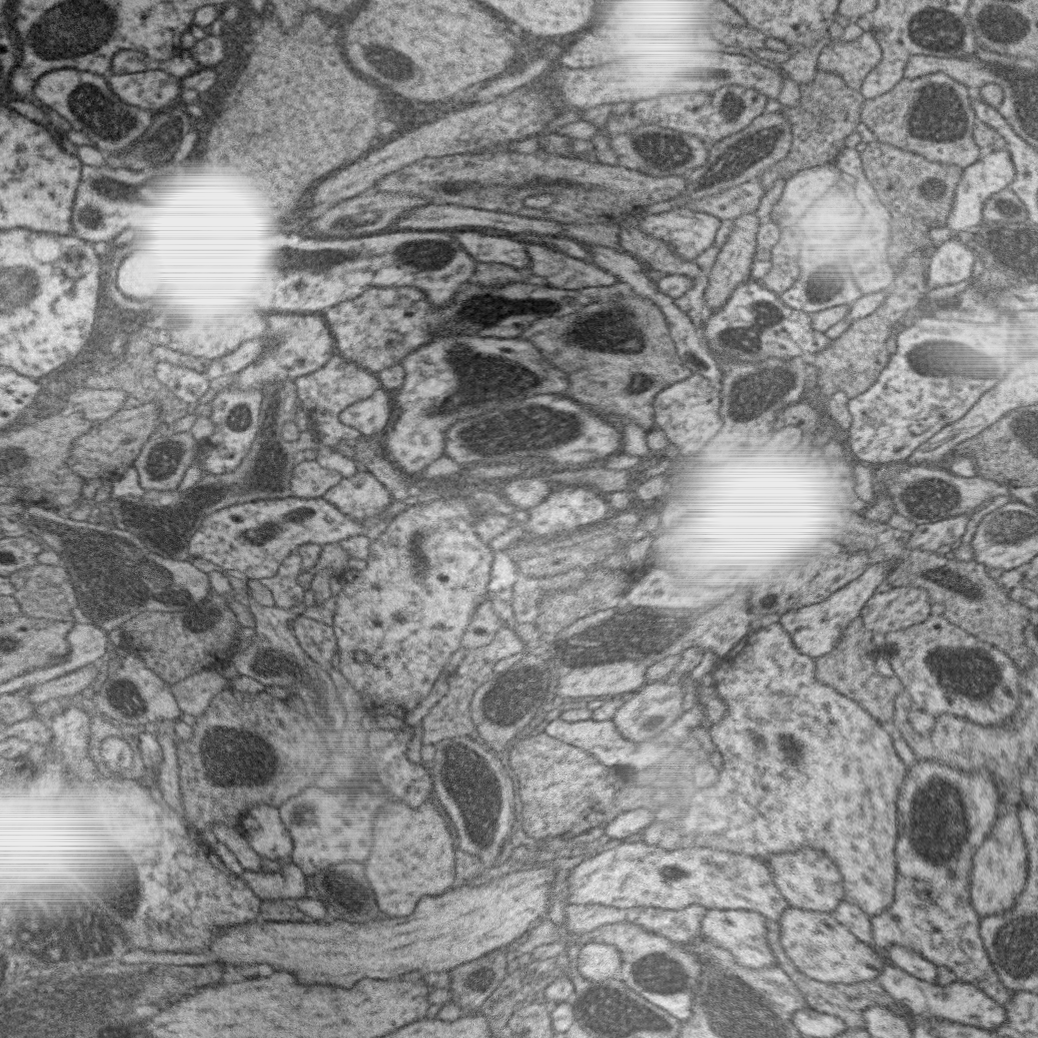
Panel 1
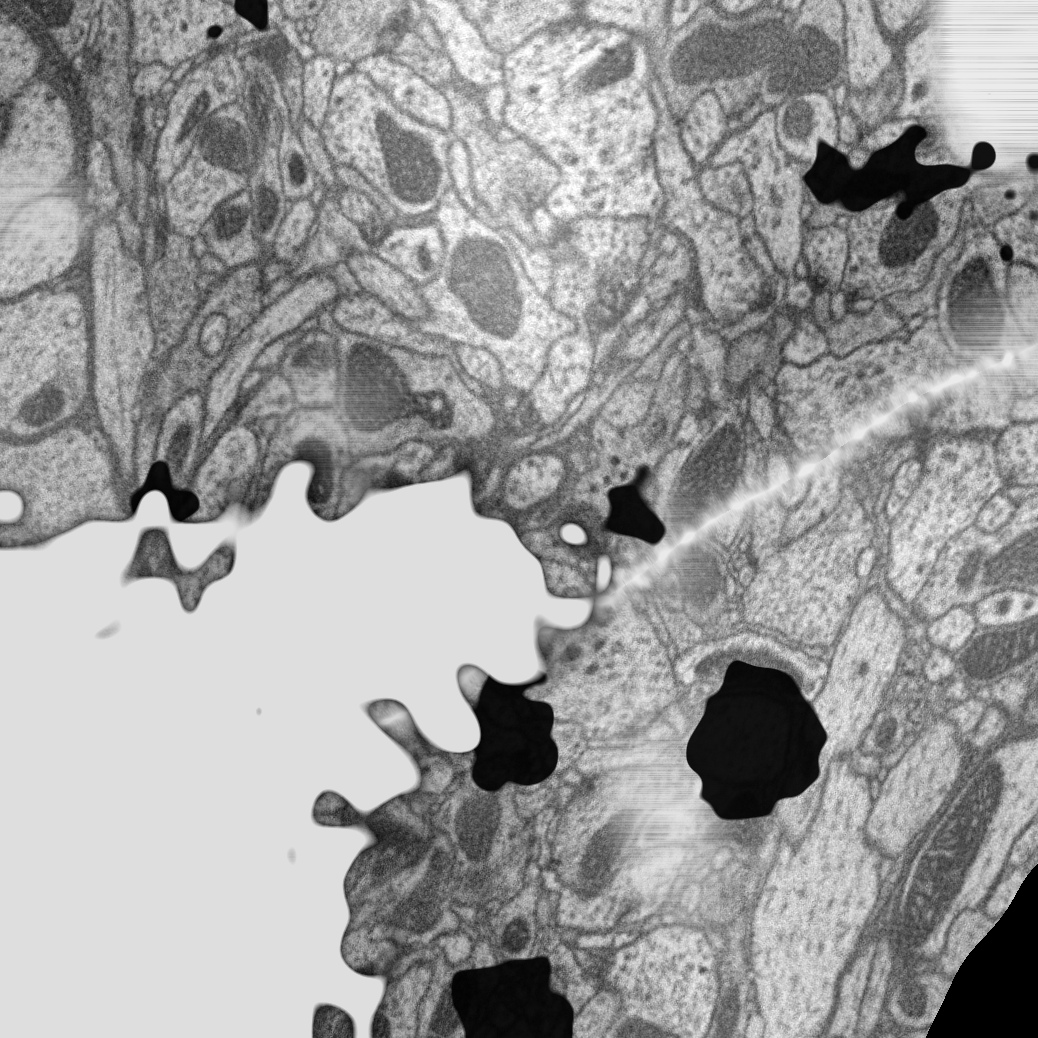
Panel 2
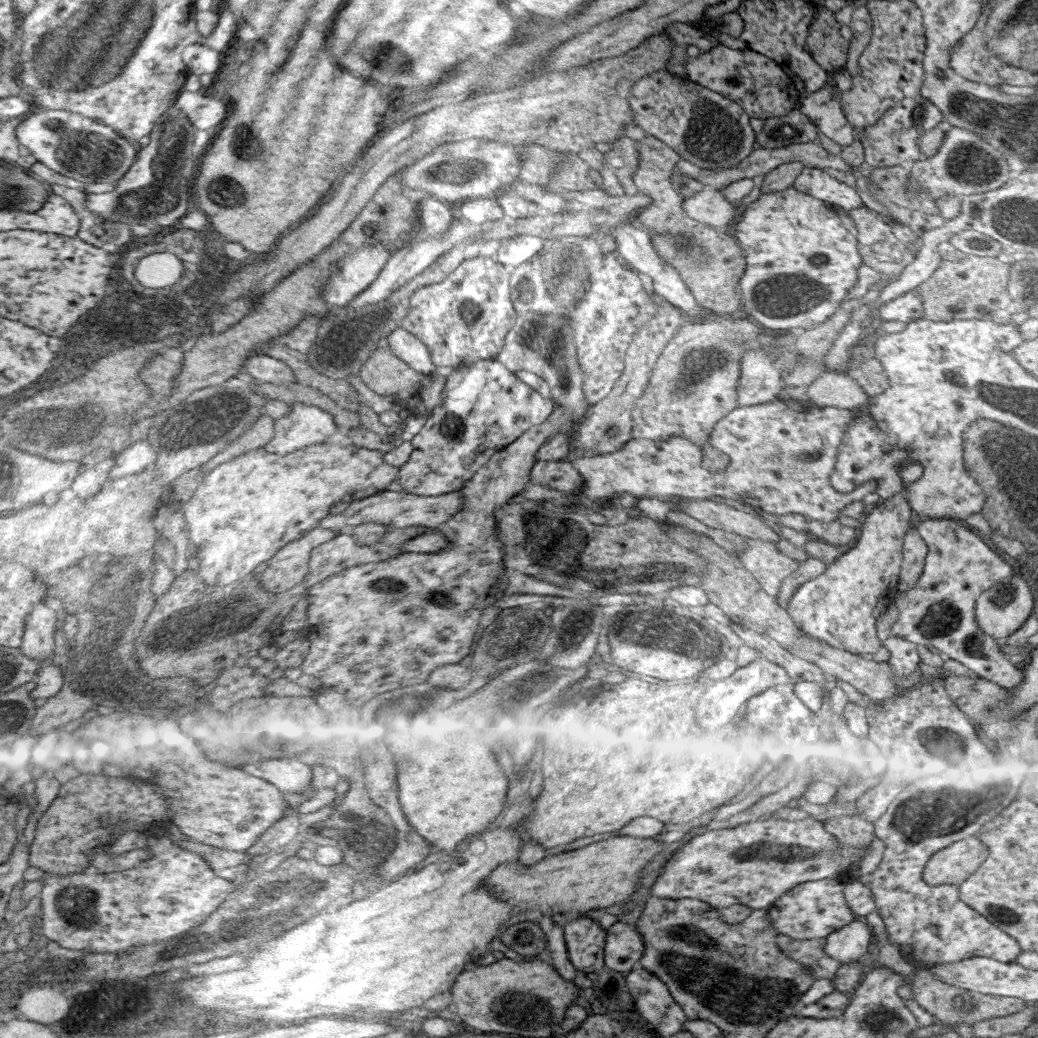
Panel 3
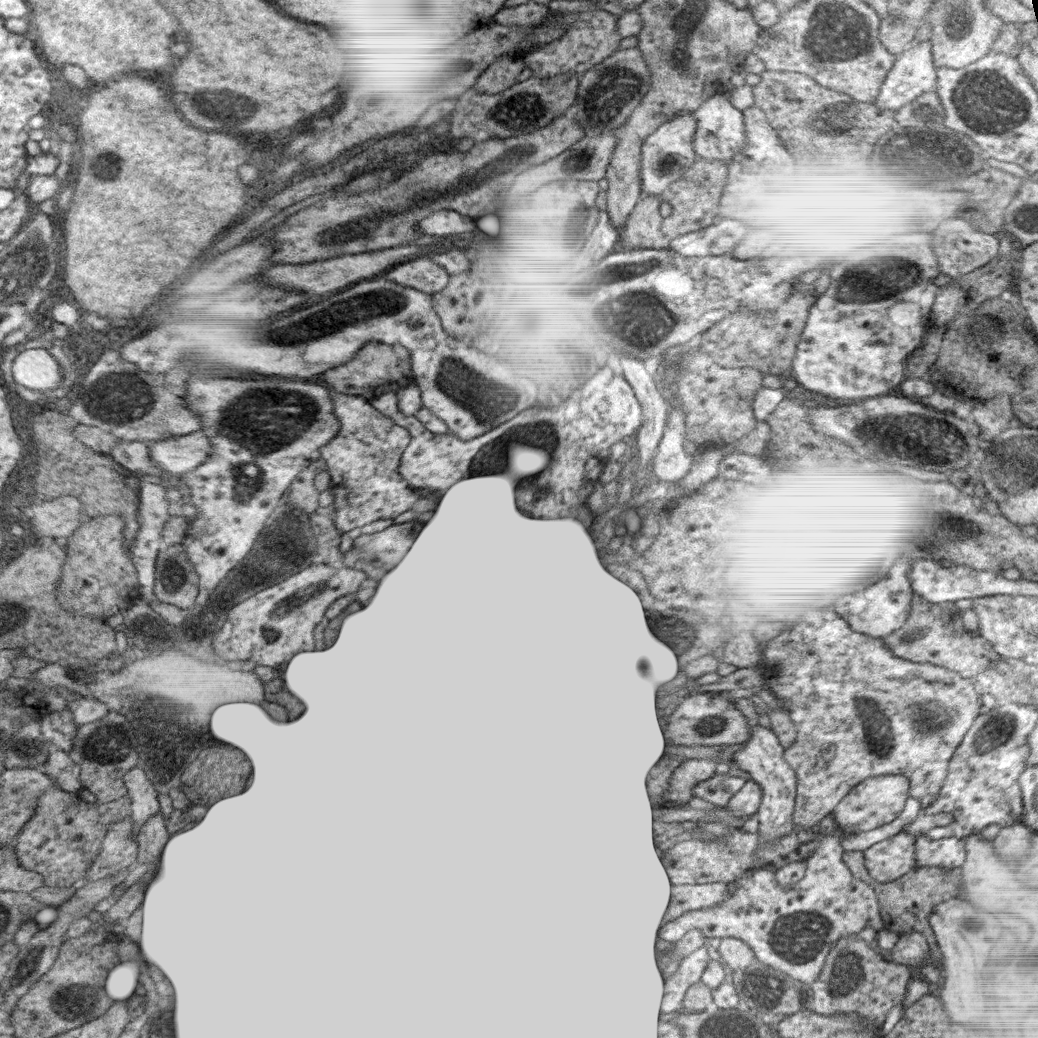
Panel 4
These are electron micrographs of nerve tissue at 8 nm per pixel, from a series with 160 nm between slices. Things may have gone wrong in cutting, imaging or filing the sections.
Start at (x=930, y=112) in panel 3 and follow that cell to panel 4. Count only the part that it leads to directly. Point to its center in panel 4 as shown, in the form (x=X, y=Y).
(x=832, y=39)

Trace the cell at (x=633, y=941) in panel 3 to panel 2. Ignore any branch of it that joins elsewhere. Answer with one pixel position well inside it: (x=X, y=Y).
(x=952, y=631)

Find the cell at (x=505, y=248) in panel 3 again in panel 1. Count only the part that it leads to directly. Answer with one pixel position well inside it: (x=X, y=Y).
(x=488, y=249)

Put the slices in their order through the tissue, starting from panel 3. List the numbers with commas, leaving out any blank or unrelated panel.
3, 2, 1, 4

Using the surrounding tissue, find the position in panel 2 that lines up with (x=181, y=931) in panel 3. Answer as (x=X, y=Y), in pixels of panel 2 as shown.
(x=723, y=989)

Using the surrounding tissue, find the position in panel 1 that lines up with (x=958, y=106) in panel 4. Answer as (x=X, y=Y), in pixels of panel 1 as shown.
(x=1037, y=202)

